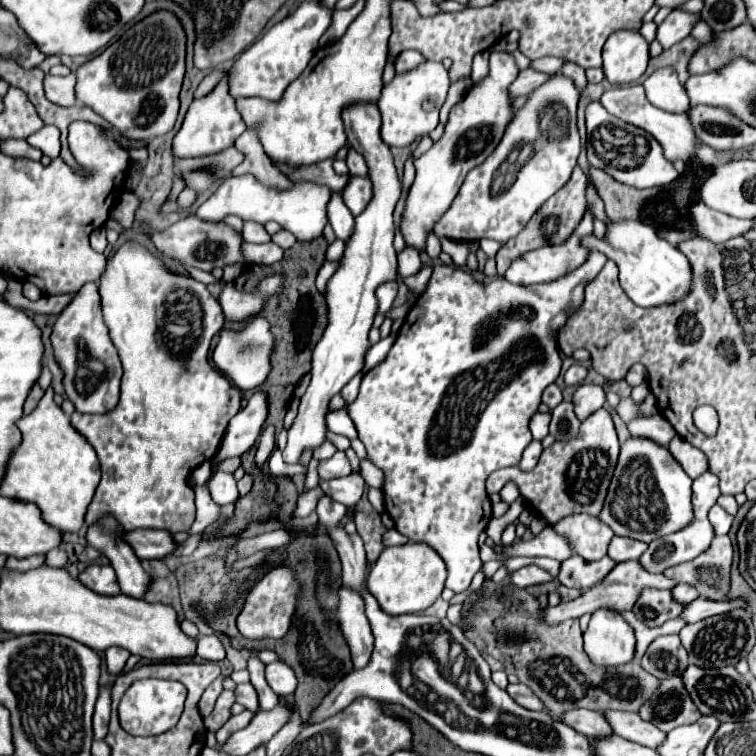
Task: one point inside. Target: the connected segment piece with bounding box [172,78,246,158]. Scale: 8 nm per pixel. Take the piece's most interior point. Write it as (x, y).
(212, 124)

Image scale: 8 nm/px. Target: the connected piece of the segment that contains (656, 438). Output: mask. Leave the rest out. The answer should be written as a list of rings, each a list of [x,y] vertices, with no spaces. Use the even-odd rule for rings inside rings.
[[[660,414],[638,416],[628,424],[628,430],[632,436],[648,438],[664,448],[668,448],[670,440],[676,436],[676,430],[672,428],[672,424],[668,424],[668,420],[664,420],[664,416]]]

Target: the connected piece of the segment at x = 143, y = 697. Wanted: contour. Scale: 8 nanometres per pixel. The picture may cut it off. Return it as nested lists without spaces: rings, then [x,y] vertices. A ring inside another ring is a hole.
[[[136,680],[120,700],[120,726],[132,736],[158,736],[170,730],[184,708],[186,700],[186,686],[180,682],[166,682],[166,680]]]

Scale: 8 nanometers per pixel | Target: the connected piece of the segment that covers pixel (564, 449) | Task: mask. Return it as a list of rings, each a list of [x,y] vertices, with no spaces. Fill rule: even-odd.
[[[600,408],[582,422],[578,440],[570,440],[568,444],[554,442],[550,448],[542,452],[538,466],[532,472],[522,472],[518,466],[492,472],[486,480],[486,490],[502,490],[506,482],[510,480],[516,482],[520,494],[526,498],[526,504],[536,512],[544,514],[550,524],[554,524],[554,520],[578,512],[598,516],[604,506],[606,492],[618,464],[618,454],[620,444],[612,416],[606,408]]]

